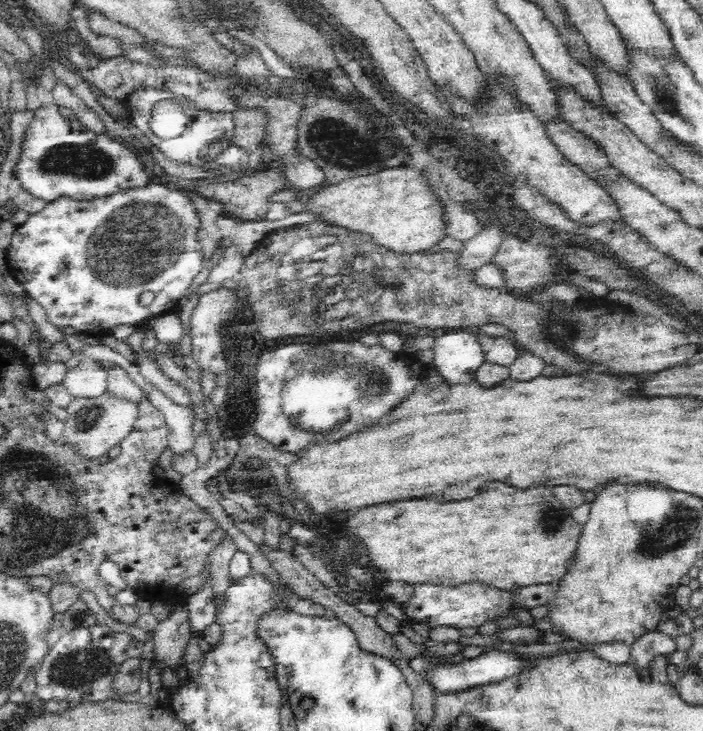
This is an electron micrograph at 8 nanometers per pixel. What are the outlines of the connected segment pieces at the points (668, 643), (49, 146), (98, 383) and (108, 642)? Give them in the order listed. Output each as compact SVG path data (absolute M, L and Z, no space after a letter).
M652 631L632 644L631 660L636 668L653 668L655 657L668 657L672 652L676 652L675 637Z
M55 102L48 109L40 107L25 132L15 179L23 188L52 202L62 197L92 200L120 189L148 184L148 170L144 170L134 149L108 134L102 136L84 131L78 121L64 119L58 110Z
M87 358L66 373L63 385L74 399L97 399L106 395L109 365Z
M94 624L88 626L88 628L70 628L57 640L53 647L49 647L48 652L44 656L43 663L36 675L37 689L35 692L42 700L53 698L57 701L68 701L70 705L102 702L108 699L134 703L146 702L148 694L152 690L148 674L142 674L140 688L134 694L116 694L116 690L114 690L114 678L120 672L122 662L126 662L128 658L142 658L144 649L145 645L140 643L134 636L128 633L114 632L105 624Z

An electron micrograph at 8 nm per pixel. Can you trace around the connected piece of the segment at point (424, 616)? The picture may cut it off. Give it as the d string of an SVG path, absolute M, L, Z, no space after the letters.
M466 584L460 588L428 588L426 585L420 585L413 588L413 596L404 609L407 620L411 623L423 622L431 626L450 625L462 629L478 629L493 617L504 618L504 621L508 622L506 614L512 611L510 598L512 593L509 591L496 591L494 588L478 587L476 584Z

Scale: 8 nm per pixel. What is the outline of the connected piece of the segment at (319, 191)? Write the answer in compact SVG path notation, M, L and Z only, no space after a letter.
M411 164L383 169L374 174L350 176L336 184L317 185L302 213L328 227L340 227L368 237L378 248L398 255L427 252L444 238L442 207L426 185L420 168Z

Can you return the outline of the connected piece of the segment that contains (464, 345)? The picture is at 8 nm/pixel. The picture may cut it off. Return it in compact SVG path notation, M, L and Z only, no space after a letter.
M464 331L445 333L434 338L432 366L448 385L468 384L484 363L483 353L475 337Z

